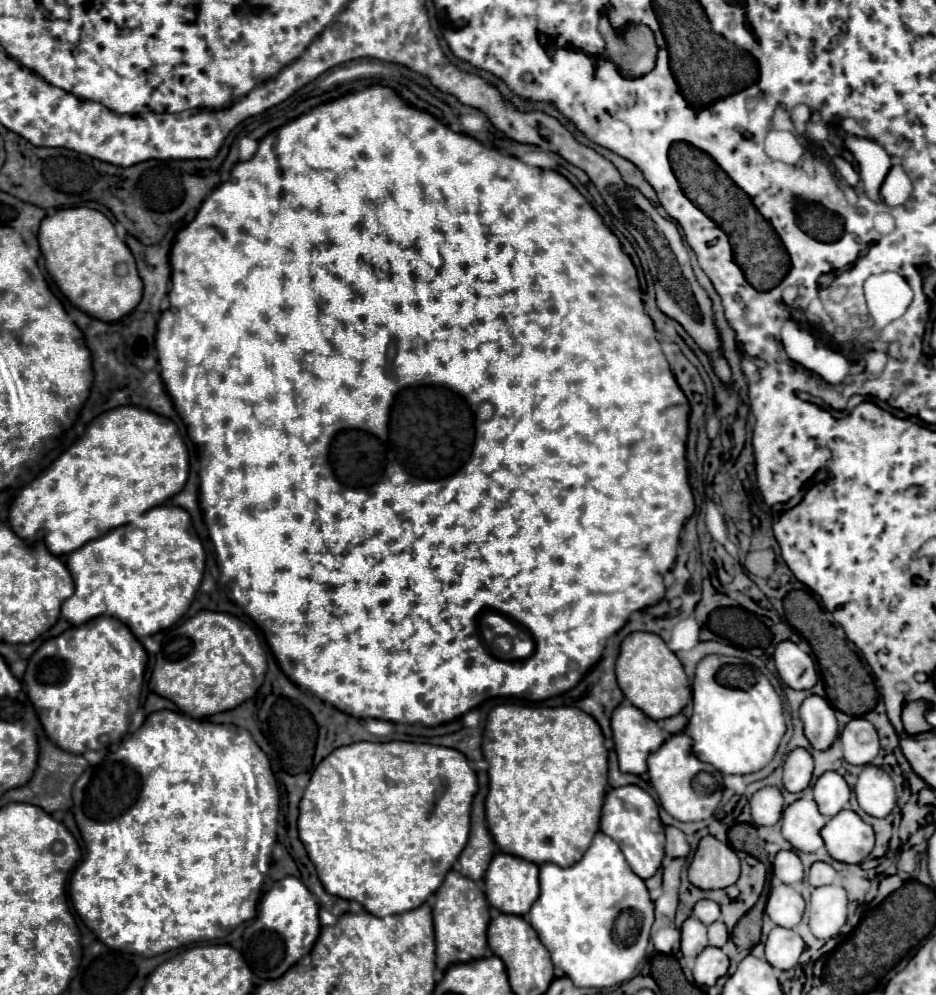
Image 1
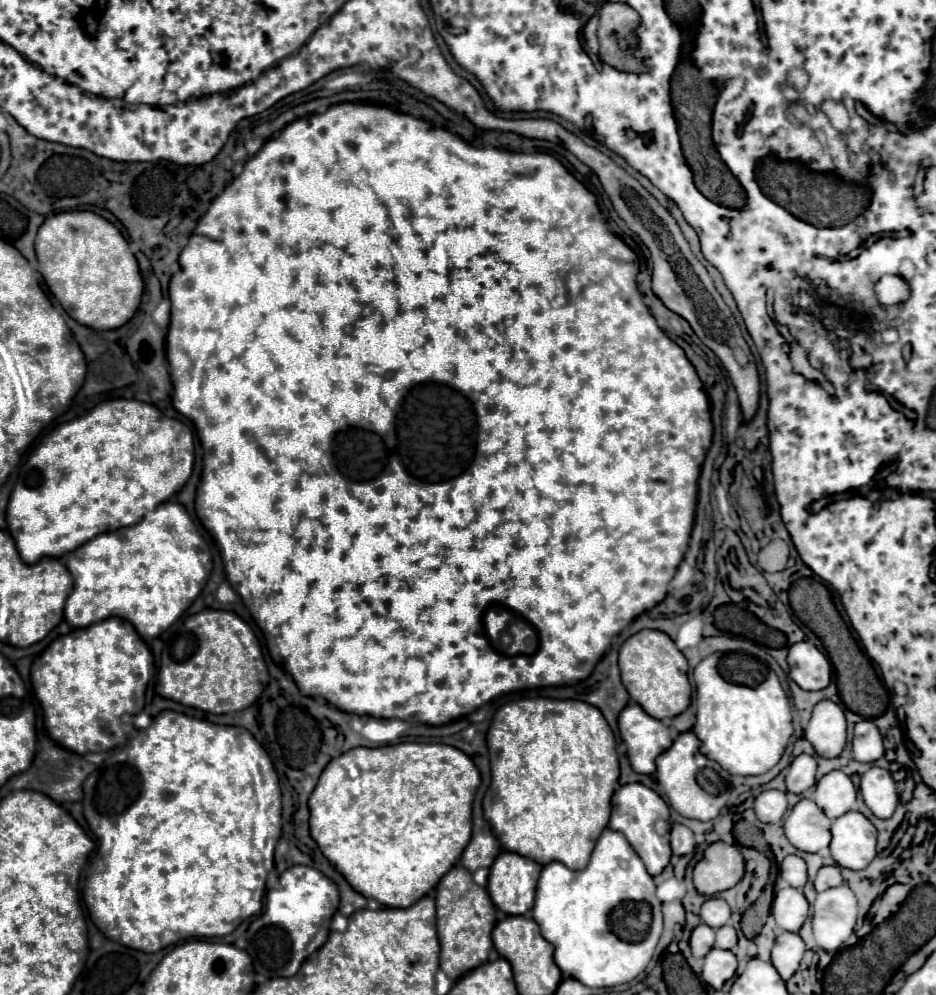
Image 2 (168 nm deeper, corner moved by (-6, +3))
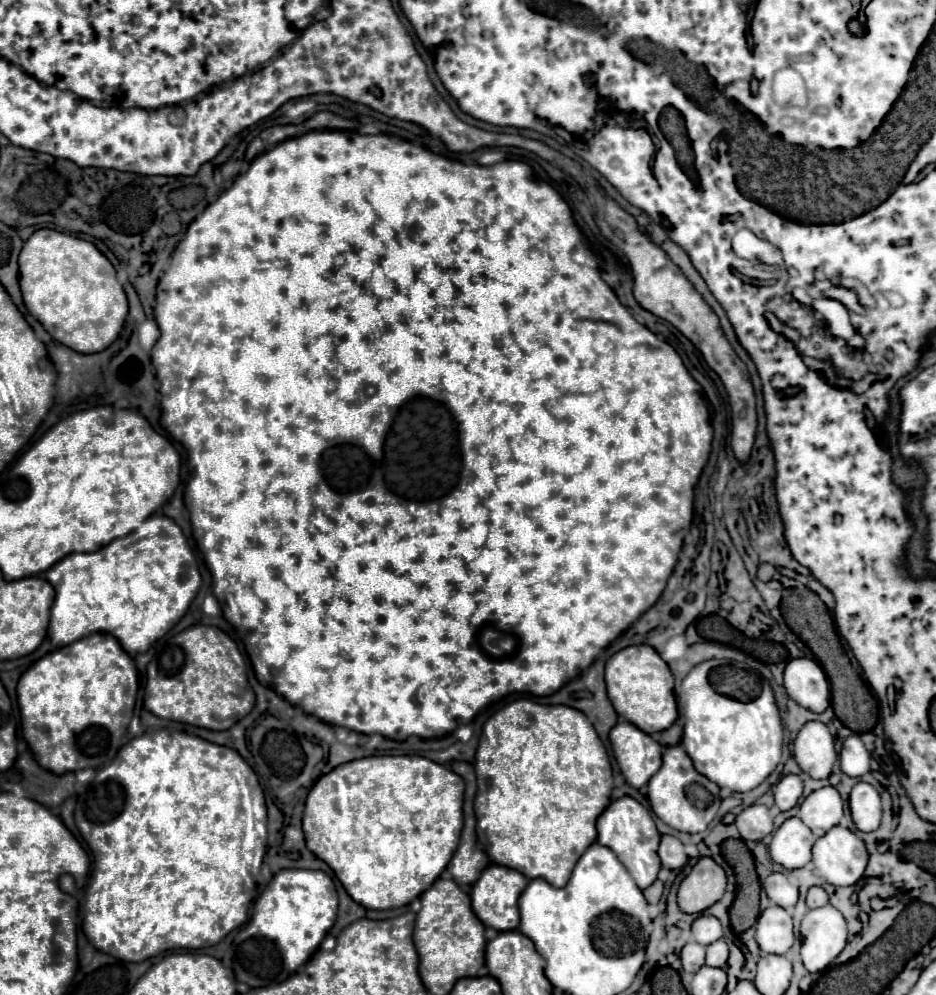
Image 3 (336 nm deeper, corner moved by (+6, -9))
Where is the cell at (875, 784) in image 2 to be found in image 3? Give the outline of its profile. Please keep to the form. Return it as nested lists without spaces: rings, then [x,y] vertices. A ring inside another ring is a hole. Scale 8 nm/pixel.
[[[859,781],[849,795],[849,809],[859,831],[875,831],[881,823],[881,799],[873,785]]]

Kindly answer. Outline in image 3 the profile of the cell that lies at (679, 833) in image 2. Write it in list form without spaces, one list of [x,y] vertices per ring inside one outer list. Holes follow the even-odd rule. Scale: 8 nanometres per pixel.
[[[663,835],[659,845],[659,857],[661,865],[665,869],[679,869],[687,863],[687,855],[683,851],[683,843],[673,835]]]

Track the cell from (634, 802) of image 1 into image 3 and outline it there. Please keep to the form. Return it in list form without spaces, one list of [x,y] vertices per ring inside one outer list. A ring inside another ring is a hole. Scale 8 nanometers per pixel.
[[[621,797],[611,801],[611,805],[597,819],[597,831],[599,831],[597,841],[609,847],[619,857],[619,861],[627,867],[629,875],[635,879],[639,889],[647,889],[657,879],[657,873],[661,869],[661,861],[657,855],[661,835],[649,811],[639,801],[635,801],[633,797]]]

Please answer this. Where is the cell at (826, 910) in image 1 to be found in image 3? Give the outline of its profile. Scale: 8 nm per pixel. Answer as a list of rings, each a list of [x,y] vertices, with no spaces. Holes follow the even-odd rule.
[[[825,905],[811,909],[801,923],[801,959],[809,973],[825,971],[847,943],[845,917],[833,907]]]

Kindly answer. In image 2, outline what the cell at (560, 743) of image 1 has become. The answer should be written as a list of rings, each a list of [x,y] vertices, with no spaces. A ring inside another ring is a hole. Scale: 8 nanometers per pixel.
[[[517,699],[495,713],[487,731],[487,747],[493,781],[483,799],[483,813],[503,849],[525,855],[541,865],[561,861],[569,869],[585,869],[609,821],[611,795],[619,779],[615,737],[601,711],[585,701]]]

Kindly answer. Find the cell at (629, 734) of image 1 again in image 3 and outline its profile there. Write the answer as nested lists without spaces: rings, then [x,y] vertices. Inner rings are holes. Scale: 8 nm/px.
[[[623,721],[611,729],[609,739],[615,761],[631,787],[643,787],[659,771],[663,747],[641,729]]]

